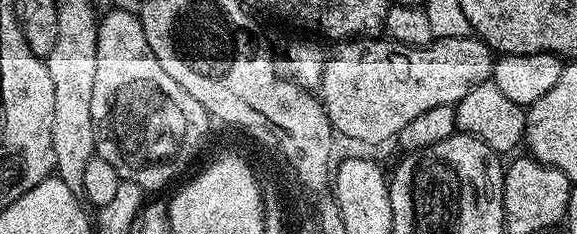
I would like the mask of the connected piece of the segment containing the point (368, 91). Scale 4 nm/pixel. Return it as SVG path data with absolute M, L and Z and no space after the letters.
M355 37L337 44L334 52L322 64L320 98L326 116L339 136L358 143L386 143L393 140L420 113L436 109L436 105L457 105L476 85L491 82L495 52L477 37L448 37L434 39L425 47L409 47L395 43L389 37Z

